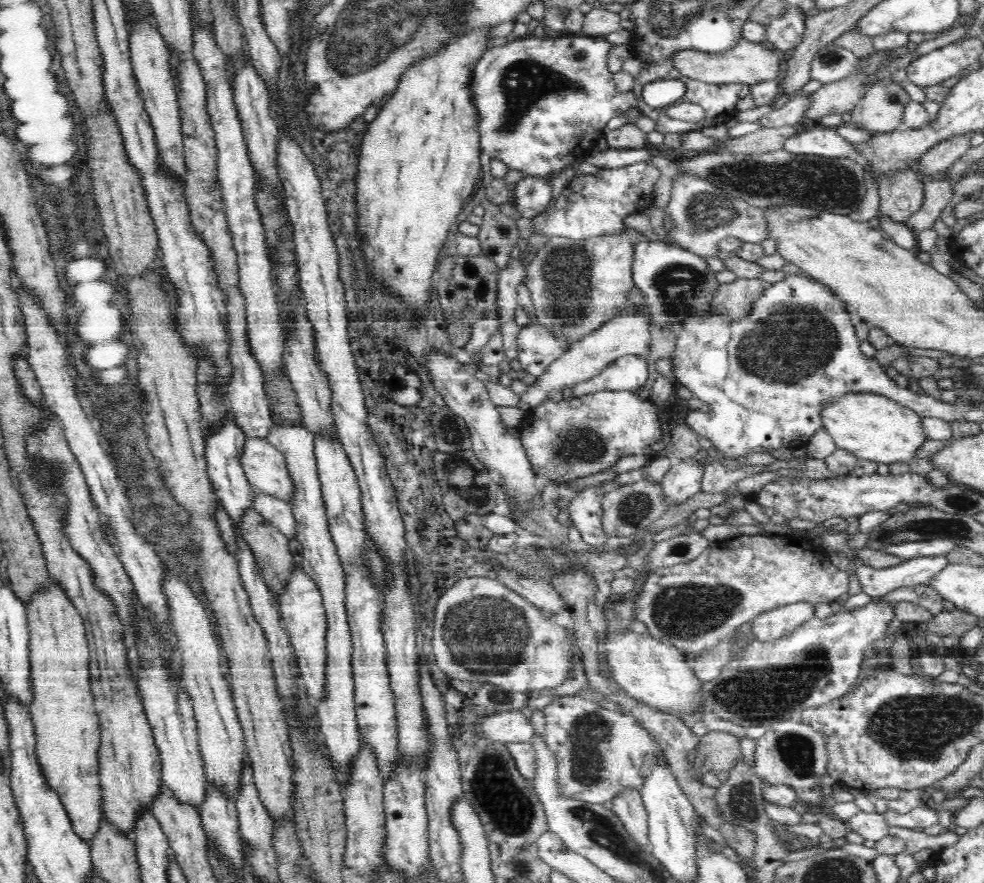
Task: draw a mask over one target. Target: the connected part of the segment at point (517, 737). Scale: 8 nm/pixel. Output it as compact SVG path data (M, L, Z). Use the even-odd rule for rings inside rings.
M501 713L482 720L478 728L486 732L486 735L505 743L531 742L536 735L528 718L522 714Z

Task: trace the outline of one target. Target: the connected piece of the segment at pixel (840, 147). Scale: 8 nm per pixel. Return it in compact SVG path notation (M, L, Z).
M818 123L816 126L794 137L788 138L782 150L790 154L820 155L827 157L847 156L859 162L855 152L851 150L850 143L839 136L836 128L826 128Z

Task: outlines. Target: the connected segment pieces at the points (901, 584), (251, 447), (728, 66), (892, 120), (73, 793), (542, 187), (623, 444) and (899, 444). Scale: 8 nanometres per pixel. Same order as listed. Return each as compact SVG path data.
M943 556L914 558L903 560L902 563L887 567L858 567L856 574L862 586L862 592L870 598L884 599L900 588L912 588L930 582L948 566Z
M246 440L242 465L248 481L259 494L271 496L292 507L297 484L284 453L267 440Z
M742 39L732 50L728 50L724 54L706 54L696 50L680 52L674 60L674 64L690 78L710 84L756 85L766 82L778 84L778 80L785 78L780 54L773 49L770 50L764 44L753 43L746 39Z
M889 79L874 84L850 111L849 124L868 133L893 132L903 127L906 101L910 99L901 84Z
M56 577L38 585L25 602L28 631L29 700L37 728L36 752L46 781L60 795L74 831L89 841L102 818L97 767L100 723L94 706L90 649L82 613Z
M565 34L556 38L541 37L535 38L530 36L523 36L517 38L510 38L509 42L500 47L493 47L486 52L484 58L478 62L478 66L474 68L473 91L476 97L478 109L481 112L481 148L484 154L488 154L490 158L501 159L508 168L517 169L527 174L525 178L519 180L514 187L515 198L514 204L522 211L522 216L532 219L533 216L544 209L549 204L552 197L552 186L549 180L552 174L560 172L564 167L568 166L574 160L584 160L594 149L596 141L602 135L602 129L606 128L606 123L611 118L623 116L624 112L630 107L637 106L635 96L631 94L623 94L616 90L613 83L612 74L608 72L607 66L610 56L616 50L616 45L611 44L606 38L589 37L584 34Z
M598 391L587 393L582 396L576 396L574 398L562 398L562 400L558 400L558 402L551 402L549 400L545 400L540 402L540 404L535 405L534 408L526 409L524 411L524 416L522 416L522 421L515 427L518 430L518 434L520 434L520 442L523 446L525 455L532 465L532 471L534 471L534 475L537 477L540 483L553 484L555 487L558 486L572 486L571 490L576 490L574 488L574 484L578 482L578 480L584 480L584 478L590 478L590 476L596 476L596 474L602 474L602 472L613 471L620 464L620 459L625 458L626 456L636 456L641 454L641 451L644 448L656 447L657 445L663 444L663 436L661 435L660 422L658 421L658 407L652 405L648 401L640 400L637 391Z
M853 395L841 399L838 403L832 404L824 413L824 428L837 444L837 448L843 448L854 453L858 459L864 459L878 464L907 464L918 456L918 452L924 448L924 444L930 440L922 418L916 413L895 404L886 398L882 399L875 395Z

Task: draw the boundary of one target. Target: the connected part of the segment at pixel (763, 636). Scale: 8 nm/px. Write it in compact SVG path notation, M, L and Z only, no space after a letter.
M800 601L794 604L769 609L759 615L753 622L752 631L758 642L766 643L778 640L792 634L797 628L800 628L814 619L816 606L808 601Z

